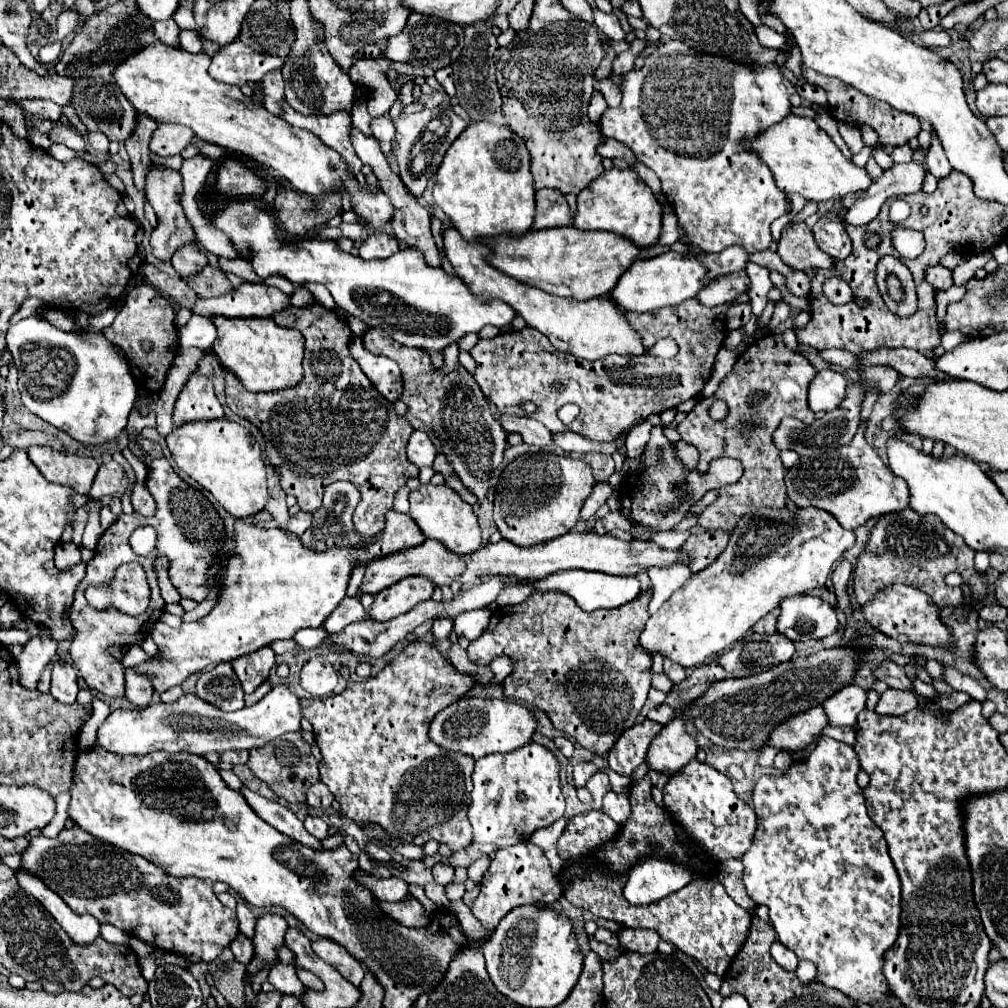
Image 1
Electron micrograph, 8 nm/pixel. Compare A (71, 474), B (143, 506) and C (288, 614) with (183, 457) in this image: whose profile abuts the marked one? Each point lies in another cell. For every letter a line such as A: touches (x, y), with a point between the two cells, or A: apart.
A: apart
B: apart
C: touches (244, 518)

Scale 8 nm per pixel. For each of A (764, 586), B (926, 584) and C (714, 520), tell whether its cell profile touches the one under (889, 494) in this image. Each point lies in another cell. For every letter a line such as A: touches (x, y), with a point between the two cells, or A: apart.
A: touches (830, 513)
B: touches (894, 511)
C: touches (785, 483)

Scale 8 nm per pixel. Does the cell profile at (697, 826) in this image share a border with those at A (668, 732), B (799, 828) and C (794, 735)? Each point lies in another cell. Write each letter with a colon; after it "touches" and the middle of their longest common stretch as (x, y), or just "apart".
A: touches (683, 767)
B: touches (754, 830)
C: apart

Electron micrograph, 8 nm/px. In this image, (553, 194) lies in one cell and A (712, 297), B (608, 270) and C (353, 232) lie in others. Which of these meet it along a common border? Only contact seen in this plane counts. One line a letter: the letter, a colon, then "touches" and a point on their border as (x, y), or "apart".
A: apart
B: touches (550, 227)
C: apart

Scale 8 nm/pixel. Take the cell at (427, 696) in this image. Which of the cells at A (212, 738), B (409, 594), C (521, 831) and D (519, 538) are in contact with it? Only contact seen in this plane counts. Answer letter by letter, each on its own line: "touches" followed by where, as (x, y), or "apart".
A: touches (300, 708)
B: apart
C: touches (469, 802)
D: apart

